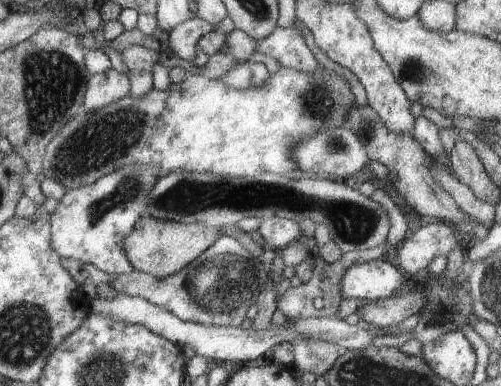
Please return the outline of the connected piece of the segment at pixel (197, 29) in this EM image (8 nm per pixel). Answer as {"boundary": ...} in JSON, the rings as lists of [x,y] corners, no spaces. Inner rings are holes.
{"boundary":[[[198,17],[186,20],[174,26],[169,34],[171,52],[179,58],[186,60],[187,65],[196,62],[196,46],[202,34],[215,30],[216,24],[211,25]]]}

